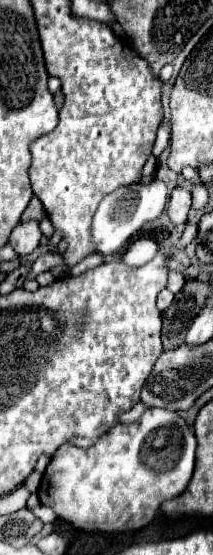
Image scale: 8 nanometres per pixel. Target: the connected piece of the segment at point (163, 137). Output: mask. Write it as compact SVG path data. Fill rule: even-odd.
M163 121L161 127L159 127L159 133L157 133L157 141L155 141L155 147L153 147L153 155L159 157L161 151L167 147L167 143L169 143L169 123Z

